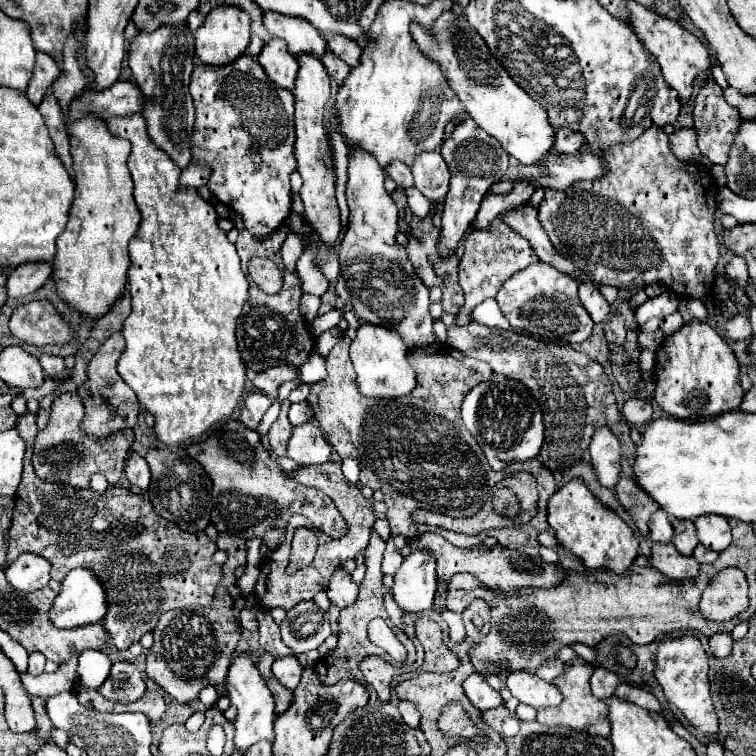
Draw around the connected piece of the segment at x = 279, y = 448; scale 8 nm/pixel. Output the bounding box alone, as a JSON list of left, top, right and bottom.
[268,401,292,457]

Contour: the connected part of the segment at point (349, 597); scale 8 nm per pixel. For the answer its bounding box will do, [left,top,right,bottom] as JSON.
[326,569,358,609]

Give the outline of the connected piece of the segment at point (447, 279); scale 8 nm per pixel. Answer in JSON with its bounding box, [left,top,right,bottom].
[392,189,464,315]

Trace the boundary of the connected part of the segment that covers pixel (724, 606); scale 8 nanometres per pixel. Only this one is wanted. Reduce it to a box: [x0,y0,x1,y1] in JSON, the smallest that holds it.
[700,569,748,623]

